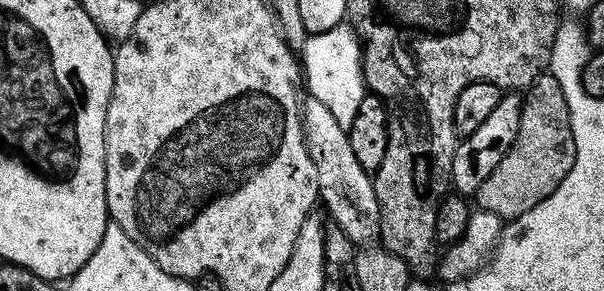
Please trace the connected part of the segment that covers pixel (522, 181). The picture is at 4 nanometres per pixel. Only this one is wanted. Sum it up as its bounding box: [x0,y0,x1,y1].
[473,72,575,220]

